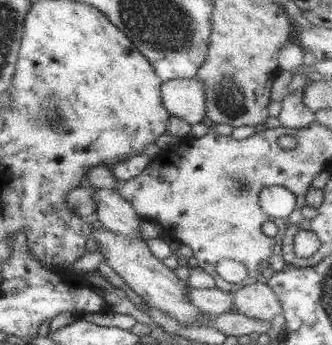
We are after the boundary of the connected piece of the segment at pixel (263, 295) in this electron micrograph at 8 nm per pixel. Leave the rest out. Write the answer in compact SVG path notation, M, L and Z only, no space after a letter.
M255 282L231 295L234 298L234 307L247 317L270 322L282 313L279 298L266 284Z

